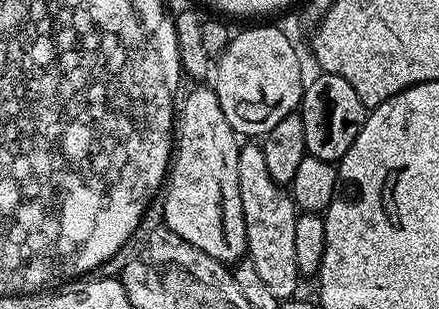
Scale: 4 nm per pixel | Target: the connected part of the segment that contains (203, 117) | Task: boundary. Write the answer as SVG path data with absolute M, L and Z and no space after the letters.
M203 82L196 83L191 87L195 88L188 90L187 97L185 97L184 100L182 97L181 103L177 108L177 123L173 128L173 159L169 165L169 175L165 181L165 195L163 196L163 205L165 206L163 222L170 232L176 232L178 236L185 238L185 242L197 246L197 250L209 254L215 260L220 260L222 264L231 266L236 262L242 261L244 257L247 256L245 214L243 213L243 203L241 202L241 190L239 189L239 183L237 182L237 158L239 157L241 140L231 129L227 119L225 119L225 113L221 110L221 102L217 102L217 94L215 93L214 87L208 86Z

